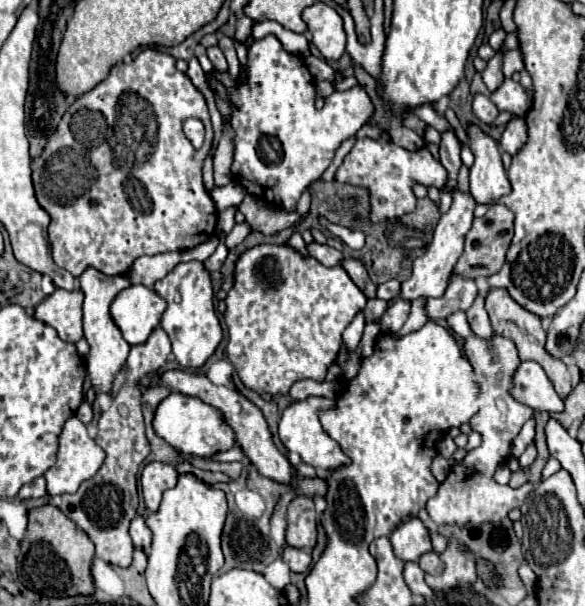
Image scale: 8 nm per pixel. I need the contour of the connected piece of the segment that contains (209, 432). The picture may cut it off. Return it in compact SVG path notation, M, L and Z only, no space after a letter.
M175 391L169 393L157 405L155 417L153 417L153 429L161 439L165 439L177 451L197 455L197 457L207 457L215 451L231 449L235 443L231 427L223 421L223 415L217 409L213 409L211 405L207 405L195 397L187 397L187 395L175 393Z

